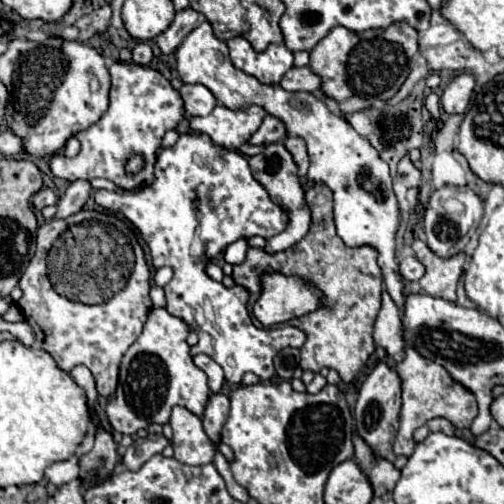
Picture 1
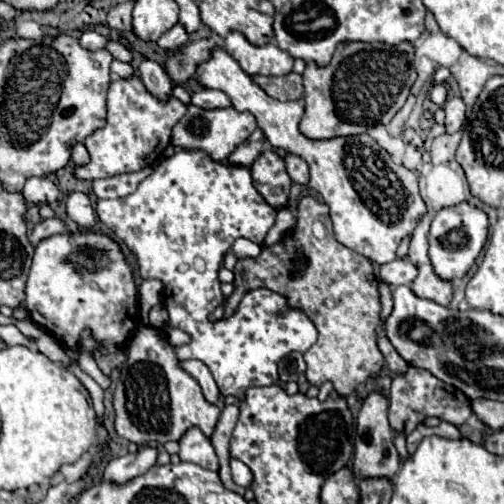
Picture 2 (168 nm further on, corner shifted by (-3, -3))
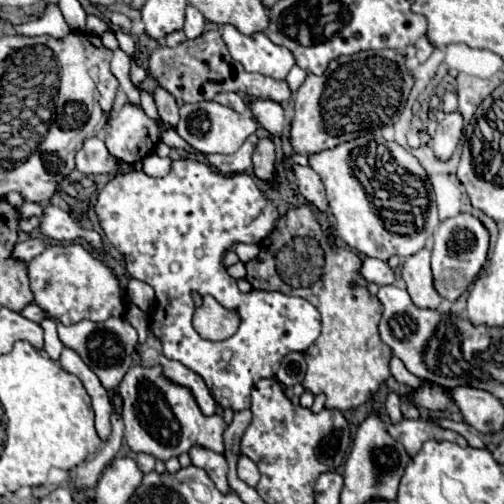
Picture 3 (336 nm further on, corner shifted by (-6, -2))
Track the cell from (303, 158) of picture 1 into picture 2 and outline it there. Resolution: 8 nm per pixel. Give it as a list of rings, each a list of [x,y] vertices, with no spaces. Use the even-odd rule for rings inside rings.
[[[287,153],[285,165],[287,165],[287,173],[293,179],[293,183],[307,183],[309,181],[309,165],[299,155]]]

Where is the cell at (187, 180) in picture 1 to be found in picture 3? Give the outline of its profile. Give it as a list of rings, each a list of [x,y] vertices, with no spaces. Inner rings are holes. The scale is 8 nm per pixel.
[[[180,158],[174,160],[170,174],[164,178],[152,178],[136,170],[114,176],[100,190],[94,212],[108,242],[118,252],[124,254],[128,274],[136,280],[144,280],[154,288],[156,304],[154,310],[148,314],[148,318],[150,332],[162,342],[162,354],[166,358],[182,362],[198,376],[202,376],[202,380],[210,388],[212,398],[220,408],[224,410],[230,408],[234,412],[250,408],[250,392],[254,384],[262,378],[274,378],[276,368],[280,368],[280,362],[286,354],[294,350],[304,352],[320,336],[320,314],[308,300],[288,296],[282,292],[264,292],[264,290],[252,290],[244,294],[238,290],[236,280],[226,272],[222,264],[222,256],[232,244],[262,242],[278,220],[276,206],[262,196],[262,192],[248,174],[222,176],[220,172],[212,170],[212,166],[206,162],[198,162],[194,158]],[[192,290],[198,290],[202,296],[210,294],[224,308],[234,310],[240,316],[240,326],[236,334],[232,334],[228,340],[222,342],[202,340],[200,334],[192,328],[194,314],[194,302],[190,296]],[[224,348],[232,350],[230,362],[222,360]]]

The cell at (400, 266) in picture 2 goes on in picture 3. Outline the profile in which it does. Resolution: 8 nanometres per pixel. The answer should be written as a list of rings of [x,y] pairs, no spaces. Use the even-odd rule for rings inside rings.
[[[364,258],[358,268],[358,276],[364,278],[366,282],[374,282],[378,286],[394,282],[394,272],[388,268],[386,262],[376,260],[376,258]]]

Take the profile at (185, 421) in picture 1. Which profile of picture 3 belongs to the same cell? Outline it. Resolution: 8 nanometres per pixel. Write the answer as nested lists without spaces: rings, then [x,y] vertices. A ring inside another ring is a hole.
[[[192,448],[190,450],[190,458],[192,458],[192,464],[194,466],[202,468],[212,478],[212,482],[216,484],[216,488],[222,494],[228,494],[230,492],[230,486],[226,482],[228,464],[226,464],[226,458],[222,454],[216,454],[216,452],[206,450],[206,448]]]

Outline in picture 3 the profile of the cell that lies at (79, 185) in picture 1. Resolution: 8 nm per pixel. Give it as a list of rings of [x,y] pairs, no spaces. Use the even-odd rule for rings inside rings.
[[[36,238],[36,240],[22,240],[22,242],[18,242],[18,244],[14,246],[12,258],[22,260],[24,264],[28,264],[28,262],[30,262],[34,256],[38,256],[44,248],[46,248],[46,246],[44,246],[44,242],[42,242],[40,238]]]

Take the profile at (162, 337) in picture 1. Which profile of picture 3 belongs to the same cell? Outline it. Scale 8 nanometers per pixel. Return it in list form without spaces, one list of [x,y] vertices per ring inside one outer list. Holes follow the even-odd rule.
[[[132,366],[120,384],[120,396],[124,400],[124,438],[132,452],[152,454],[156,460],[162,462],[188,452],[192,446],[224,454],[222,432],[226,424],[222,416],[204,416],[188,388],[180,388],[170,380],[164,380],[160,368]]]

